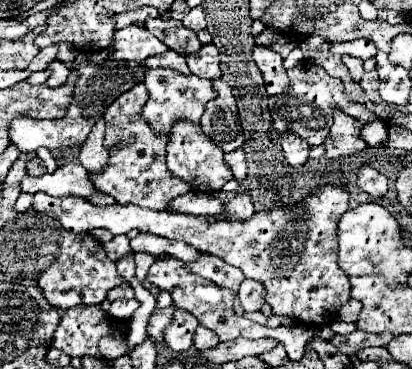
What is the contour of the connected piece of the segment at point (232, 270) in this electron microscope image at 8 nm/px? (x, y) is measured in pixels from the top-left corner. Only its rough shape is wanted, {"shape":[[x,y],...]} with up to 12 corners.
{"shape":[[214,255],[184,265],[234,293],[244,273]]}

